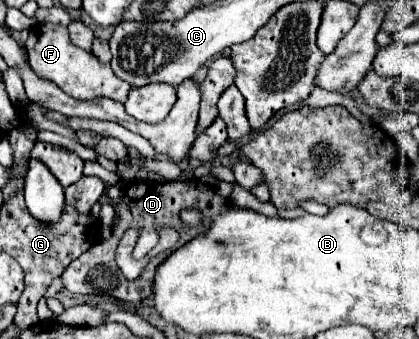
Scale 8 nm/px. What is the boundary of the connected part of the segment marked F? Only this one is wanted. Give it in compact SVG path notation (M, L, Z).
M36 24L24 44L30 68L44 80L50 80L58 84L60 90L64 90L68 96L76 100L96 100L100 96L112 98L116 102L126 102L130 84L126 82L114 82L114 72L108 64L102 64L92 52L86 52L74 44L70 44L68 28L60 24Z

